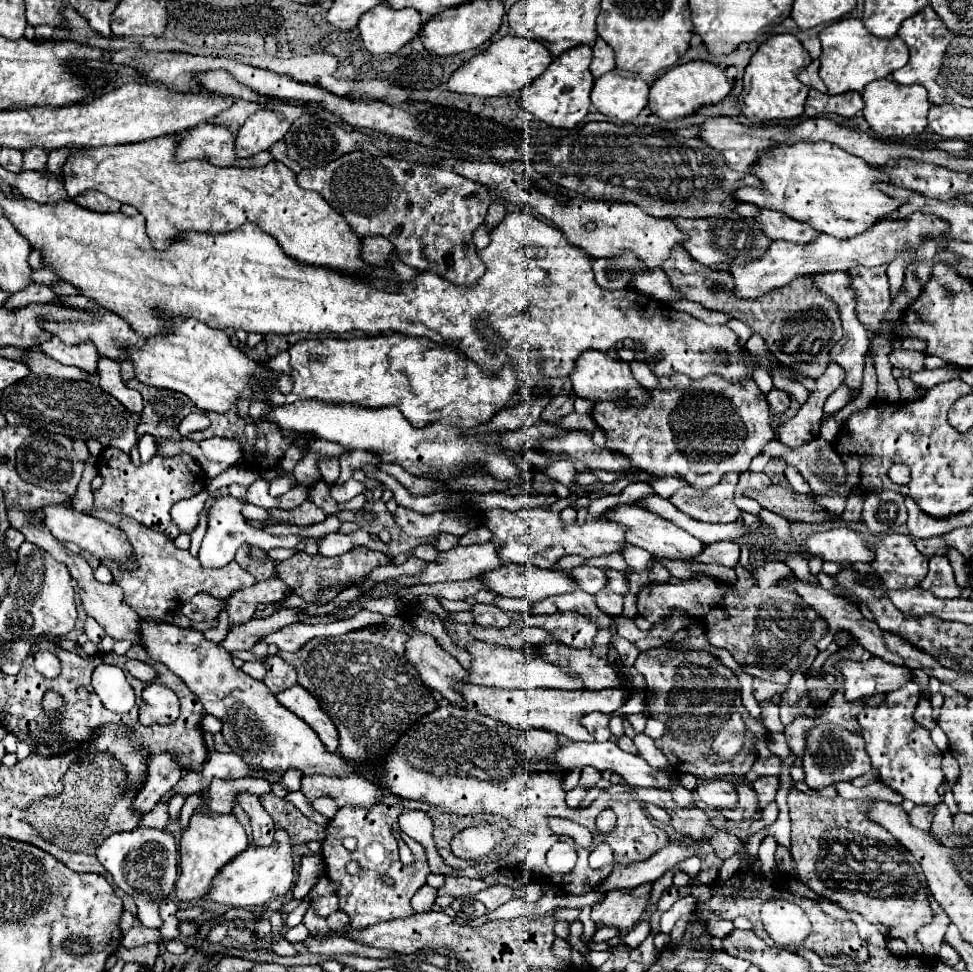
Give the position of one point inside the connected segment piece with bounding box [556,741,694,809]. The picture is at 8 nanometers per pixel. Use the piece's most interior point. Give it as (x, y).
(607, 756)

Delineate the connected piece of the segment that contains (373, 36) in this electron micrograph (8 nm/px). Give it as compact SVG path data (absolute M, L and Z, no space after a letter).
M382 3L362 15L362 41L374 55L398 53L422 27L420 13L414 9L392 9Z

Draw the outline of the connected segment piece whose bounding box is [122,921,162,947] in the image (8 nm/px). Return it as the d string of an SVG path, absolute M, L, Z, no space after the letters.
M138 921L134 923L134 927L128 931L128 933L124 933L124 937L122 937L122 945L124 947L140 947L140 945L146 945L146 943L150 943L150 941L160 941L162 937L160 937L160 931L158 929L146 929L146 927L142 927Z

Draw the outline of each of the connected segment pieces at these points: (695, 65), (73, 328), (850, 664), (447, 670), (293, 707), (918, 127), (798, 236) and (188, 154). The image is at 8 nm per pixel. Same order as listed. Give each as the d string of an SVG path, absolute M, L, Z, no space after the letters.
M688 61L684 65L668 69L664 75L660 75L654 81L654 85L650 87L648 107L660 119L670 121L670 119L676 119L676 117L690 115L706 103L718 103L728 93L730 93L730 83L728 83L724 71L718 65L708 63L708 61Z
M92 311L98 321L96 323L44 323L48 331L52 331L58 339L68 345L94 343L102 357L124 361L128 357L128 347L142 349L146 339L136 335L124 319L110 311Z
M870 657L868 661L838 661L836 669L846 677L844 695L848 701L874 693L890 693L914 681L912 669Z
M412 635L412 639L406 643L406 655L416 665L430 689L440 691L442 697L452 705L466 707L466 701L456 687L468 683L468 671L450 653L438 647L432 635Z
M296 685L296 687L290 687L290 689L282 691L276 699L286 709L290 709L300 719L304 719L304 723L308 723L316 731L316 735L320 737L320 741L324 743L328 753L338 753L338 747L340 747L338 729L332 723L332 719L322 711L320 703L316 701L316 697L310 691Z
M878 79L868 83L862 91L864 97L864 119L882 139L902 139L918 135L926 129L926 115L930 109L924 87L920 85L900 85L892 79Z
M760 209L756 215L756 223L762 227L764 235L768 239L784 239L790 243L810 243L812 239L816 239L818 231L808 227L808 223L800 223L788 215L784 215L782 211L770 211L770 209Z
M202 123L200 127L180 133L176 155L176 161L208 157L208 161L218 167L232 167L238 159L234 151L234 135L226 127L212 123Z

